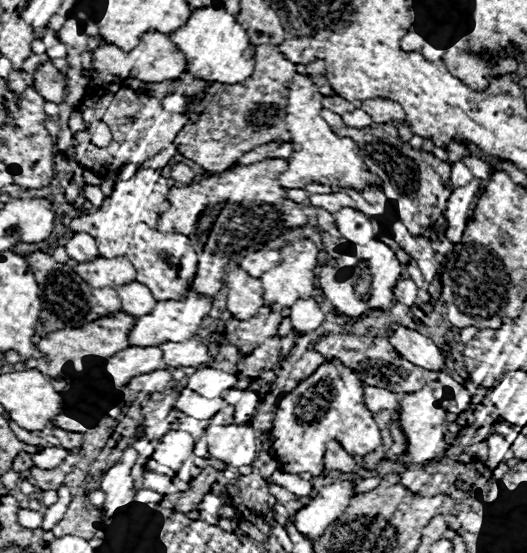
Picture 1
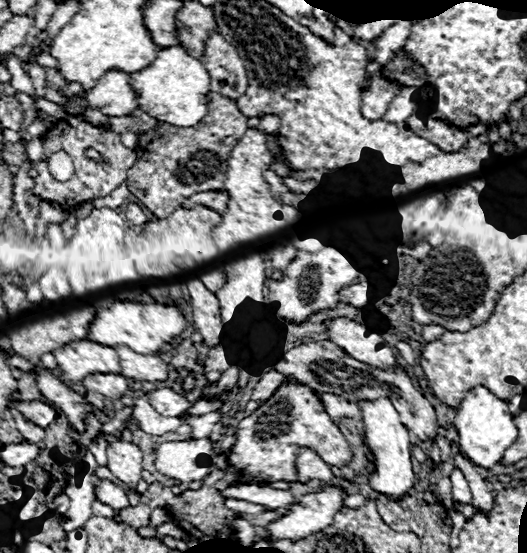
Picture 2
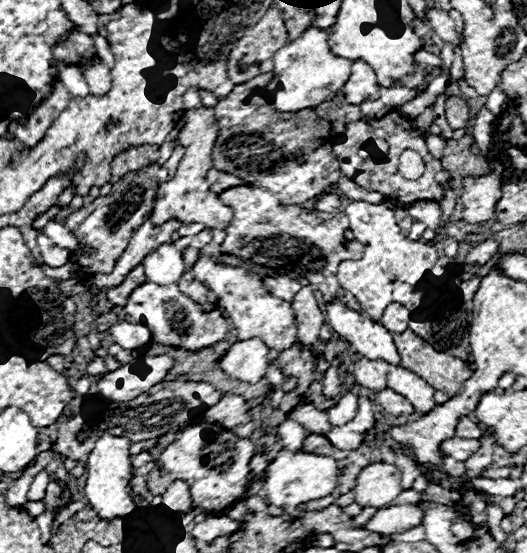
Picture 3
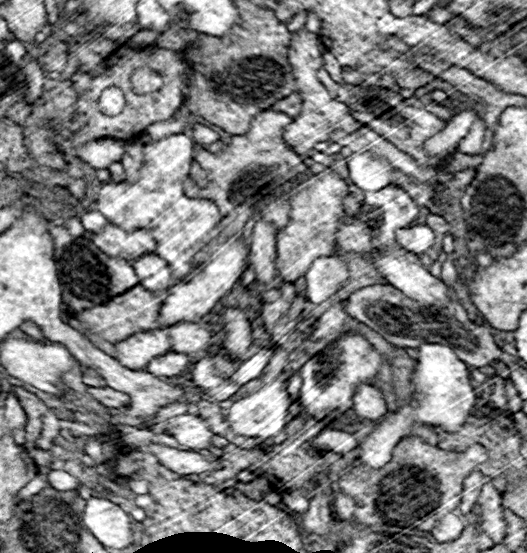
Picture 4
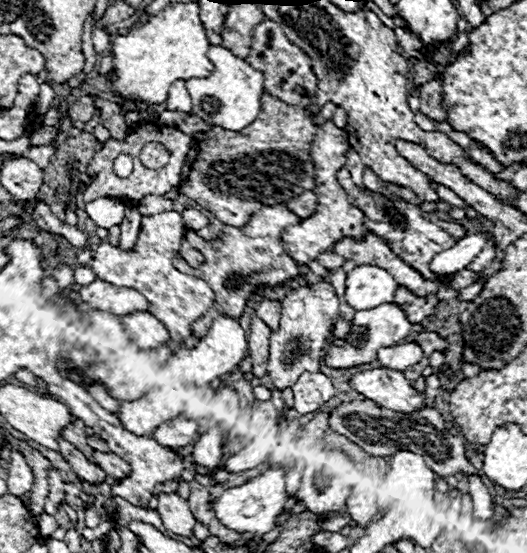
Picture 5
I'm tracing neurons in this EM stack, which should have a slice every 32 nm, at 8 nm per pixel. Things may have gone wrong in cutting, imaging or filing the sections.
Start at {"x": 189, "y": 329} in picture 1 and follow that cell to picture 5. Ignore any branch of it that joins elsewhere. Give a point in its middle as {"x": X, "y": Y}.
{"x": 229, "y": 342}

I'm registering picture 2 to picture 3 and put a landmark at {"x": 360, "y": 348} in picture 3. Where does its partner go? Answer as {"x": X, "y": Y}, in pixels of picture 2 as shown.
{"x": 154, "y": 344}

